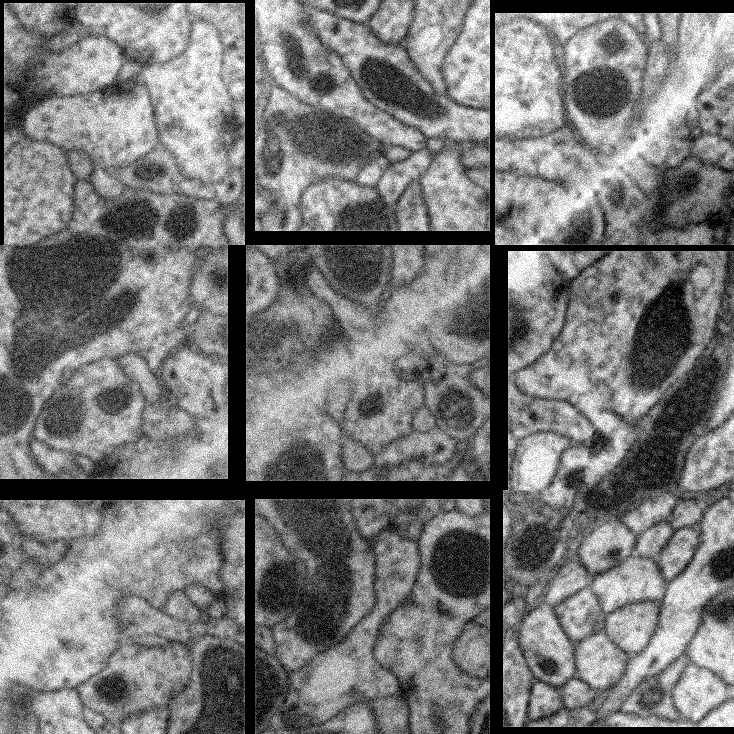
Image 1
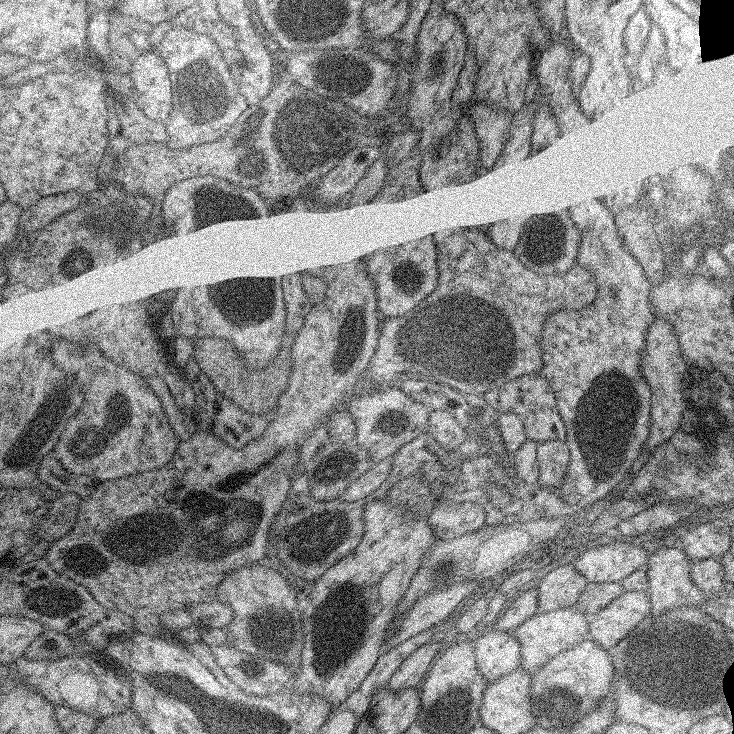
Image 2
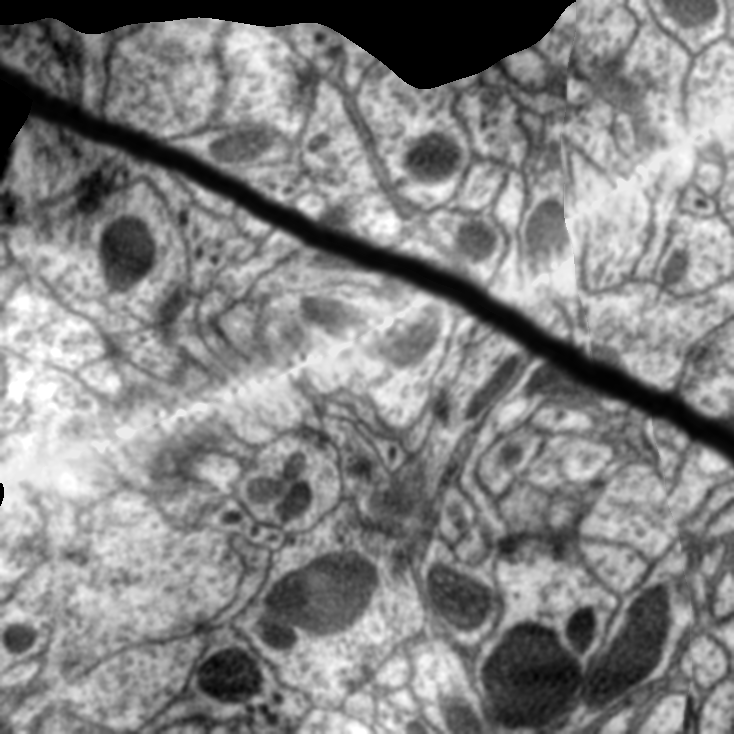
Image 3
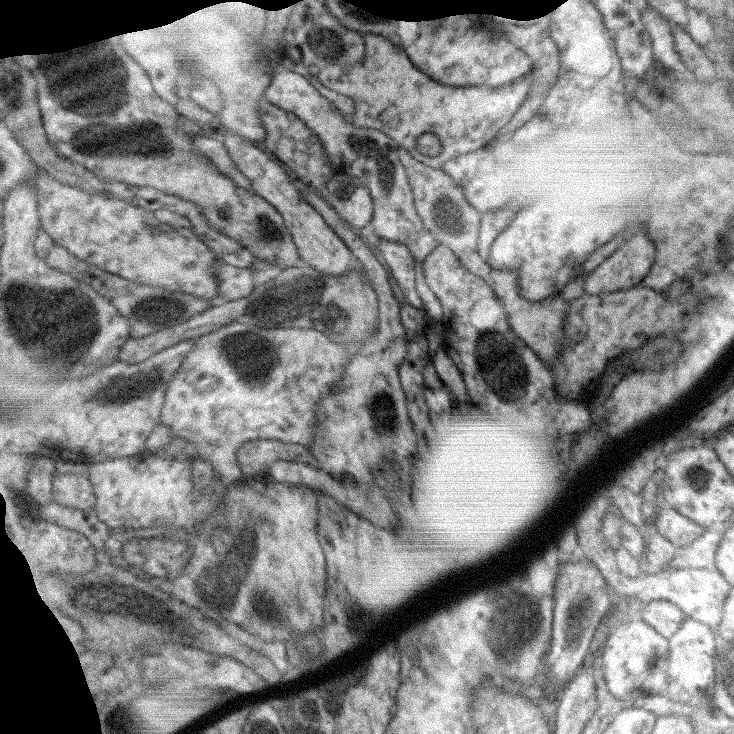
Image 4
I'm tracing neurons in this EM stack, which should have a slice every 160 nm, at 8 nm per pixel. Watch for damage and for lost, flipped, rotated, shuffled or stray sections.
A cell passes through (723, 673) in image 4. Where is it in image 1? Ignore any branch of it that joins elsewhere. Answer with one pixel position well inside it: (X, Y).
(634, 628)

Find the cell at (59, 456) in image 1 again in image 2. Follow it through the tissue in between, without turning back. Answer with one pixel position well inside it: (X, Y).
(59, 480)

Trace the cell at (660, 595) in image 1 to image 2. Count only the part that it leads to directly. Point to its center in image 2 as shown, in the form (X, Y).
(548, 635)

